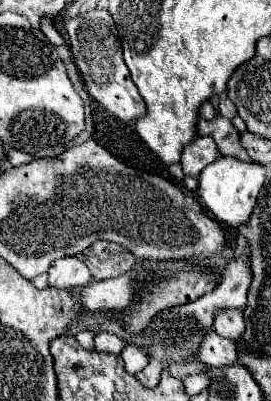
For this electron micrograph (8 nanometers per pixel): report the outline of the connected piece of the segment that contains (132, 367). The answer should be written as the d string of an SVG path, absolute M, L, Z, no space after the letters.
M128 343L128 345L124 347L122 359L124 359L124 363L126 363L128 373L134 373L134 375L148 365L148 355L146 355L146 351L140 349L138 345L132 345L132 343Z

